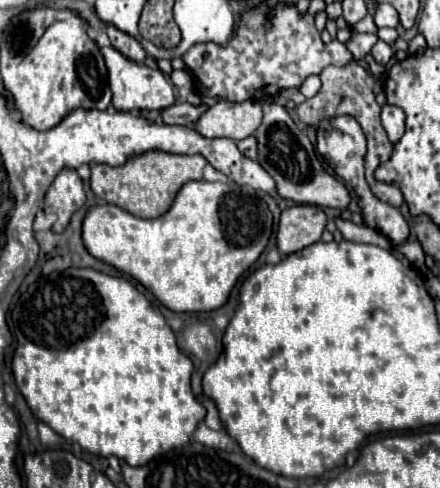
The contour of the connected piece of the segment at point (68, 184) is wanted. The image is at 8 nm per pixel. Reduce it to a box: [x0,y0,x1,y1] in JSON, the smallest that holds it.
[44,170,86,234]

